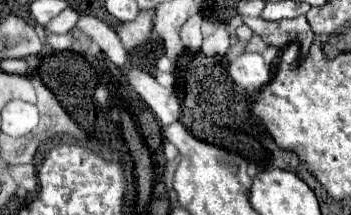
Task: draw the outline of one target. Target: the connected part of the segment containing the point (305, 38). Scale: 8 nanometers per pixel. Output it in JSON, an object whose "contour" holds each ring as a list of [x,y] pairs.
{"contour":[[[245,16],[243,22],[255,34],[259,34],[267,44],[273,44],[275,48],[285,48],[287,44],[297,42],[301,46],[301,52],[307,54],[311,42],[315,38],[305,16],[291,18],[291,20],[277,20],[277,22],[267,22],[263,18],[247,18]]]}

